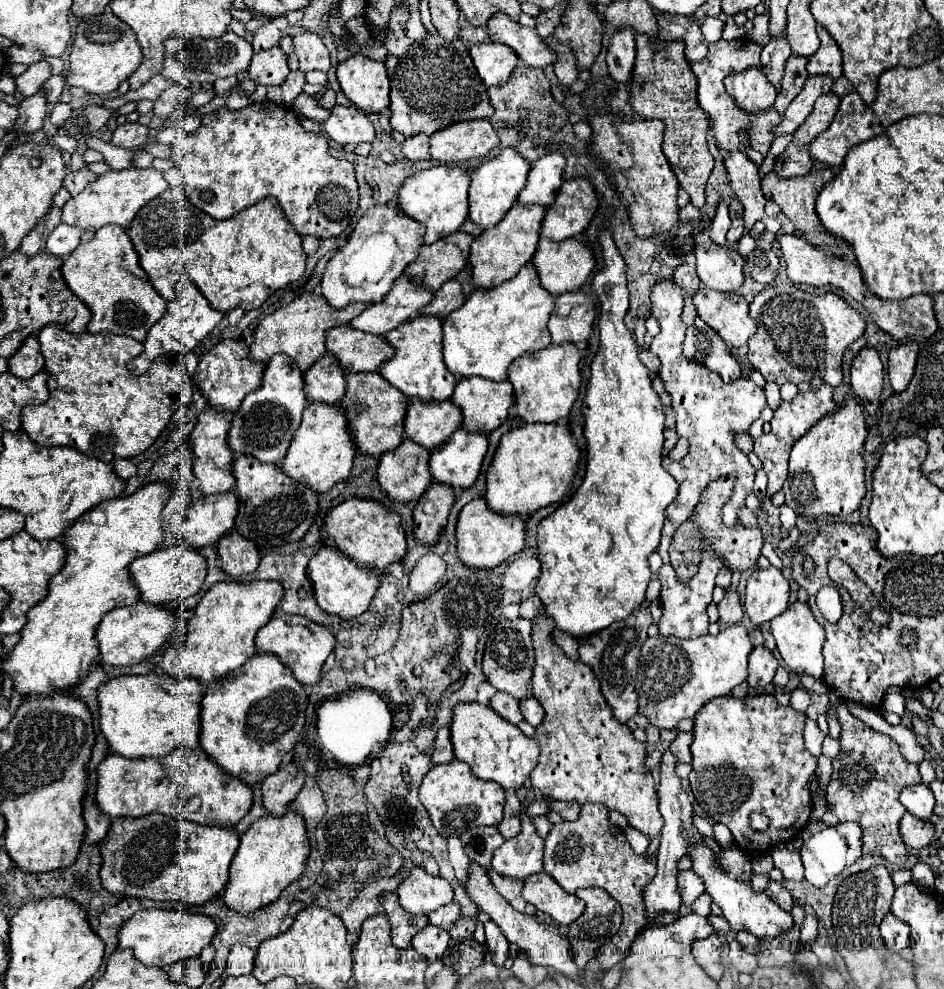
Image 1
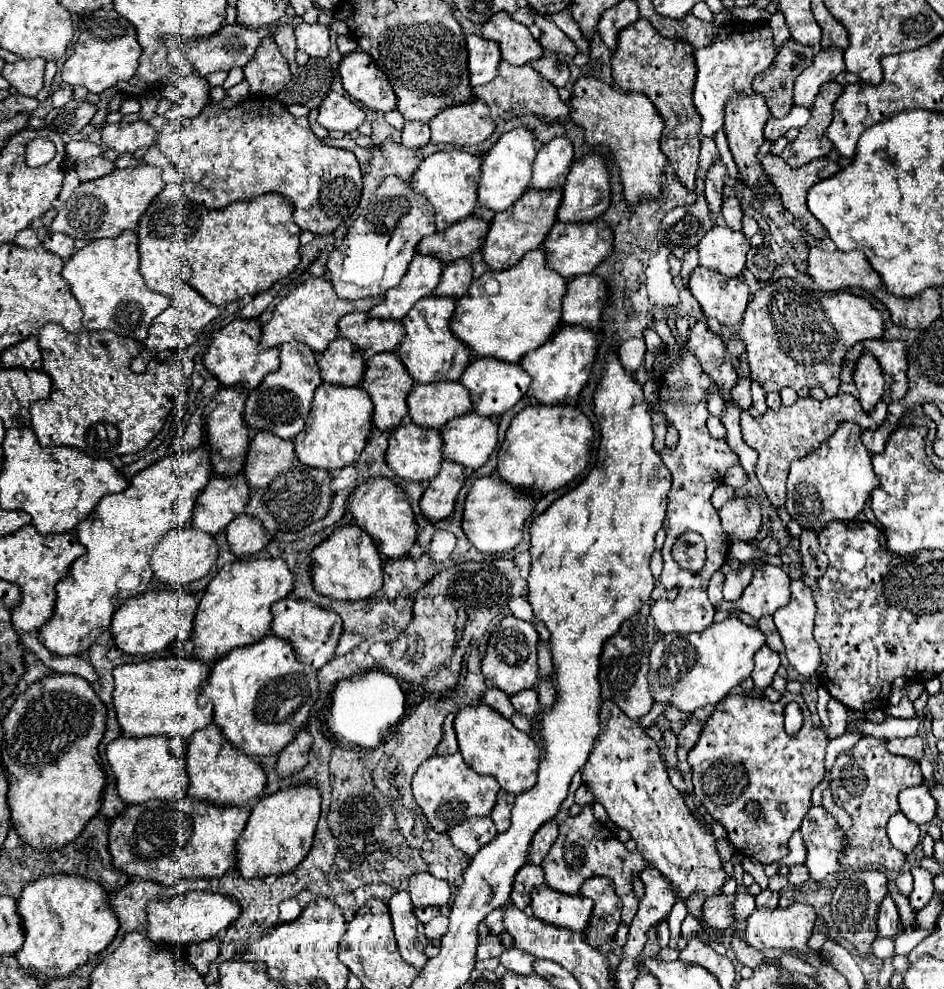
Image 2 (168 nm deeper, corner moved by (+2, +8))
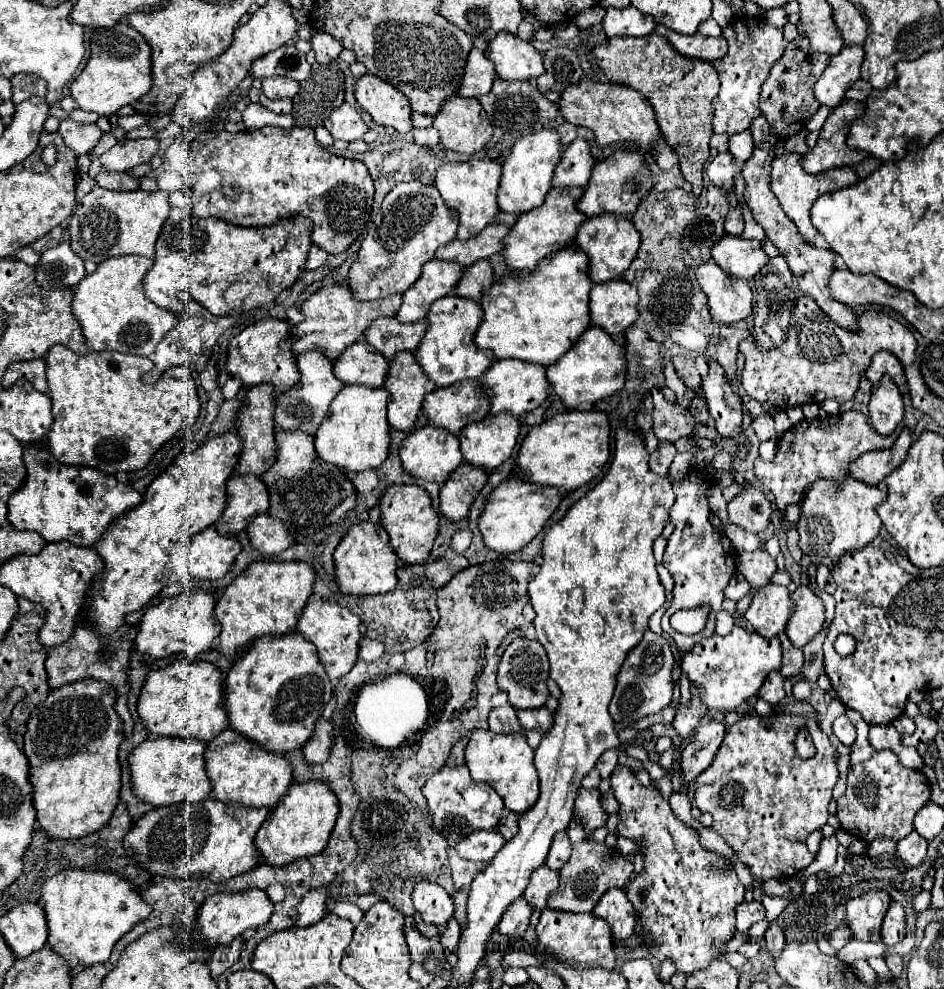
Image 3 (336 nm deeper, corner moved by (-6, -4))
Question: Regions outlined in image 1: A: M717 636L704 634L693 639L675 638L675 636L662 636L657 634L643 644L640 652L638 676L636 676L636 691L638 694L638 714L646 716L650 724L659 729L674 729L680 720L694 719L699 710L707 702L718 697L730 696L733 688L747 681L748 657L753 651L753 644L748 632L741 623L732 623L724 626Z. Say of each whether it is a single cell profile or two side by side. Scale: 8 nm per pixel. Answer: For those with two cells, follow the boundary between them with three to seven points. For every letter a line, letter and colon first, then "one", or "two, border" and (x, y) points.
A: one

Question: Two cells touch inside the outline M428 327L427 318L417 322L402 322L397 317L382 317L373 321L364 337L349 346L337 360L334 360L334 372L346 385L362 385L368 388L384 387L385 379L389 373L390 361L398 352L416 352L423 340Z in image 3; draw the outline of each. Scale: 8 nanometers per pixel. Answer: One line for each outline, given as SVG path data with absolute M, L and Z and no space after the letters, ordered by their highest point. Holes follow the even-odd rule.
M382 317L373 321L364 333L373 349L379 351L387 360L393 360L398 352L416 352L428 327L427 318L417 322L402 322L397 317Z
M364 338L357 340L334 360L334 372L346 385L382 388L389 368L390 360L374 350Z

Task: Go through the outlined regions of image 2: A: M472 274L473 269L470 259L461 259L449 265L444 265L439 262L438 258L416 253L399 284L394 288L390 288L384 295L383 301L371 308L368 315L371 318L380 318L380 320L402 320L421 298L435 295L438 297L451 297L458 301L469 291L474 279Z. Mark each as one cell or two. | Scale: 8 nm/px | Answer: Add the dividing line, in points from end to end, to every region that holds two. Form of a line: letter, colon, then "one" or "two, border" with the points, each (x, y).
A: two, border (444, 265), (439, 281), (432, 290), (433, 294)

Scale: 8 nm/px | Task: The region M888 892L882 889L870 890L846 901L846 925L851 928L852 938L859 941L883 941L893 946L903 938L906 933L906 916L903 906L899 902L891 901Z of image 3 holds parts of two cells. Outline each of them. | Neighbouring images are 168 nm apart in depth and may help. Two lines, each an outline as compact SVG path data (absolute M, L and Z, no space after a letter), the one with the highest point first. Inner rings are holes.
M882 889L870 890L846 901L846 925L851 928L852 938L859 941L879 941L880 930L885 913L891 904L888 892Z
M891 901L887 913L883 917L880 940L888 946L893 946L903 938L906 933L906 916L903 906L899 902Z

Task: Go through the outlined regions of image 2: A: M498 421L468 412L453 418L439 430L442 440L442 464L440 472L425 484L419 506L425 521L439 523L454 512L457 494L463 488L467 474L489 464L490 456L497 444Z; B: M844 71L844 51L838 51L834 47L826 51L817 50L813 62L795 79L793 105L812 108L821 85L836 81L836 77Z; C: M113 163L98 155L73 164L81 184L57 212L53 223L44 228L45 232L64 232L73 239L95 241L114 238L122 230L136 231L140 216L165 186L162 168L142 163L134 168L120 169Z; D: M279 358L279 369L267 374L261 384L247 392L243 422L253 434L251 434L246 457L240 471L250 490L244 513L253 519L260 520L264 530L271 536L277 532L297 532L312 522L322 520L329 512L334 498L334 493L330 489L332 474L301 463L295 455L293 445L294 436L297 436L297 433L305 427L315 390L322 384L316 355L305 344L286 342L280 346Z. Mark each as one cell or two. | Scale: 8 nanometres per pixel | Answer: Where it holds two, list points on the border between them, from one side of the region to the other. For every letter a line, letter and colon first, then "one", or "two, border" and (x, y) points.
A: two, border (442, 461), (458, 463), (467, 473)
B: one
C: two, border (115, 169), (101, 177), (81, 182)
D: two, border (253, 433), (268, 430), (283, 439), (290, 439), (292, 441)

